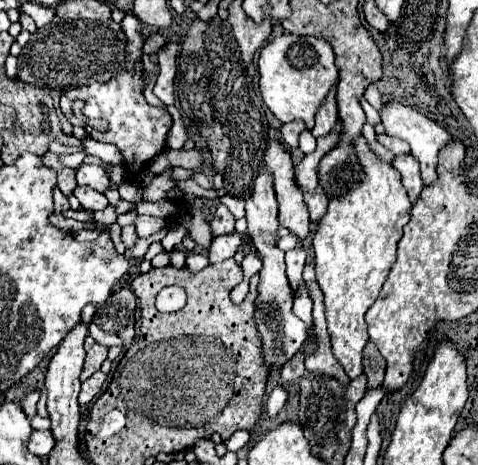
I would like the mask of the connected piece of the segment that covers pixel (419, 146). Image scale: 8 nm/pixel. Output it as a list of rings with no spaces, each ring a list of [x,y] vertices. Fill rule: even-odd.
[[[391,101],[389,105],[383,107],[381,111],[381,119],[383,119],[383,127],[385,127],[385,133],[391,135],[391,137],[399,137],[403,141],[409,143],[411,147],[411,155],[415,155],[415,159],[419,161],[421,165],[421,177],[423,177],[423,183],[425,185],[431,185],[437,181],[437,157],[439,157],[439,151],[451,143],[451,135],[439,127],[437,123],[433,123],[429,117],[425,117],[423,113],[415,111],[413,107],[407,107],[403,103],[397,103],[397,101]]]

